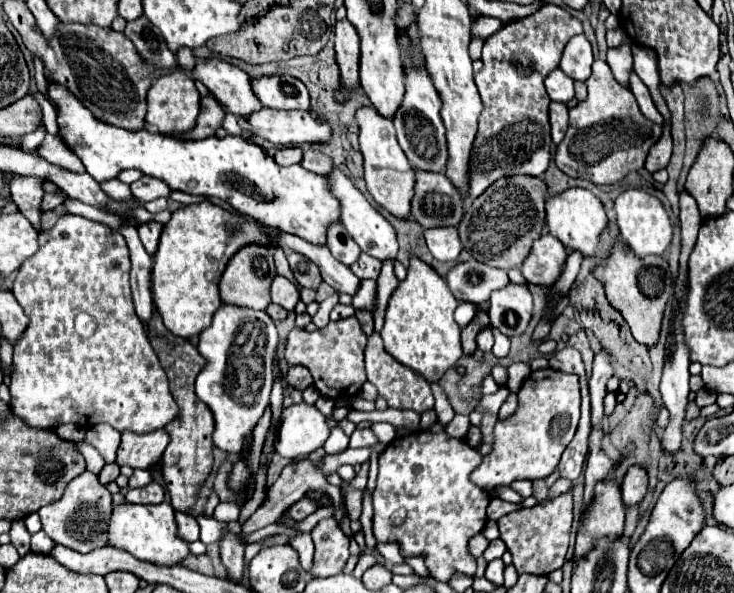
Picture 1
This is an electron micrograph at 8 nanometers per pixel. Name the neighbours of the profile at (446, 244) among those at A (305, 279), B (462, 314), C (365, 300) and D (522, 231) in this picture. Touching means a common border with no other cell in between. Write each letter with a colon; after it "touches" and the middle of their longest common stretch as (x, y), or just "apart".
A: apart
B: apart
C: apart
D: touches (459, 237)

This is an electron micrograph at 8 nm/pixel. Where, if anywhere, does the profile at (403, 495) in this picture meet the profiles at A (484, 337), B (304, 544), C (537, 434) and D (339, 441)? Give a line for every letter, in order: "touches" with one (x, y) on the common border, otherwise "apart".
A: apart
B: apart
C: touches (473, 482)
D: apart

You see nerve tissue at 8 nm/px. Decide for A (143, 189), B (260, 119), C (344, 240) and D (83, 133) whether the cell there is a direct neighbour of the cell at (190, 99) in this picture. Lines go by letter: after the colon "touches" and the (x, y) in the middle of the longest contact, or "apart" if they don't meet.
A: apart
B: apart
C: apart
D: touches (160, 132)

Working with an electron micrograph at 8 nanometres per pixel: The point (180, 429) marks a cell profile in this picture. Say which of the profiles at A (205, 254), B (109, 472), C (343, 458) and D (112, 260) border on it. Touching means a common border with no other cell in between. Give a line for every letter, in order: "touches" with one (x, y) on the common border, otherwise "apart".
A: touches (167, 328)
B: apart
C: apart
D: touches (167, 378)

